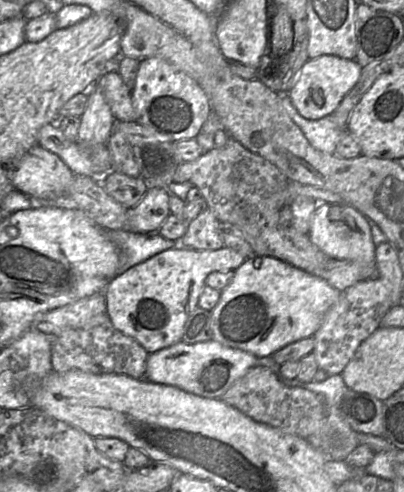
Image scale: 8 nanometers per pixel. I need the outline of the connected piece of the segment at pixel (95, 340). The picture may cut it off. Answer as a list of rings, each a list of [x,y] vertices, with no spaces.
[[[109,318],[91,327],[63,331],[54,338],[51,348],[52,371],[58,373],[79,369],[96,374],[115,373],[145,379],[148,356],[141,344],[117,330]]]

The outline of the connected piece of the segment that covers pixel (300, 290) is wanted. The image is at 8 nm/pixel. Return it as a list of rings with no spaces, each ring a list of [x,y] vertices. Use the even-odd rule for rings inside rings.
[[[254,256],[244,261],[230,283],[221,291],[216,306],[210,311],[213,340],[239,348],[257,357],[271,356],[284,346],[312,337],[321,326],[327,311],[337,302],[341,291],[323,278],[272,256]]]

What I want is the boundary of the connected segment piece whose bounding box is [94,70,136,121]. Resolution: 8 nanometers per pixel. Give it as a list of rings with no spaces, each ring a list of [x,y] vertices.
[[[106,71],[94,85],[103,93],[115,120],[136,121],[131,90],[117,71]]]

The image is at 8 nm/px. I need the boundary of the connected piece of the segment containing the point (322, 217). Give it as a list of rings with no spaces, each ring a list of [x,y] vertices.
[[[318,203],[311,216],[308,235],[312,243],[331,259],[353,260],[359,263],[376,261],[376,245],[368,219],[346,203]]]

